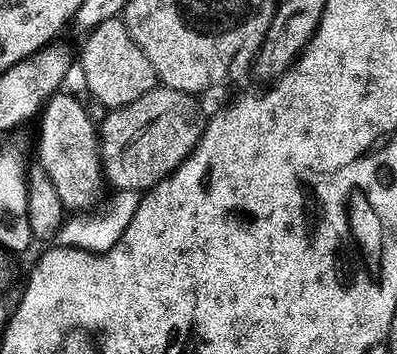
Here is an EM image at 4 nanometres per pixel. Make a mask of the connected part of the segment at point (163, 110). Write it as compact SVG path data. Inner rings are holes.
M156 88L141 96L141 100L132 102L127 112L111 112L101 122L101 134L106 141L101 146L104 167L119 166L115 178L119 181L119 190L138 195L150 192L157 184L165 181L195 153L203 137L204 127L199 126L199 106L190 94L176 90ZM131 118L139 122L139 130L131 123ZM107 138L111 138L107 142Z

